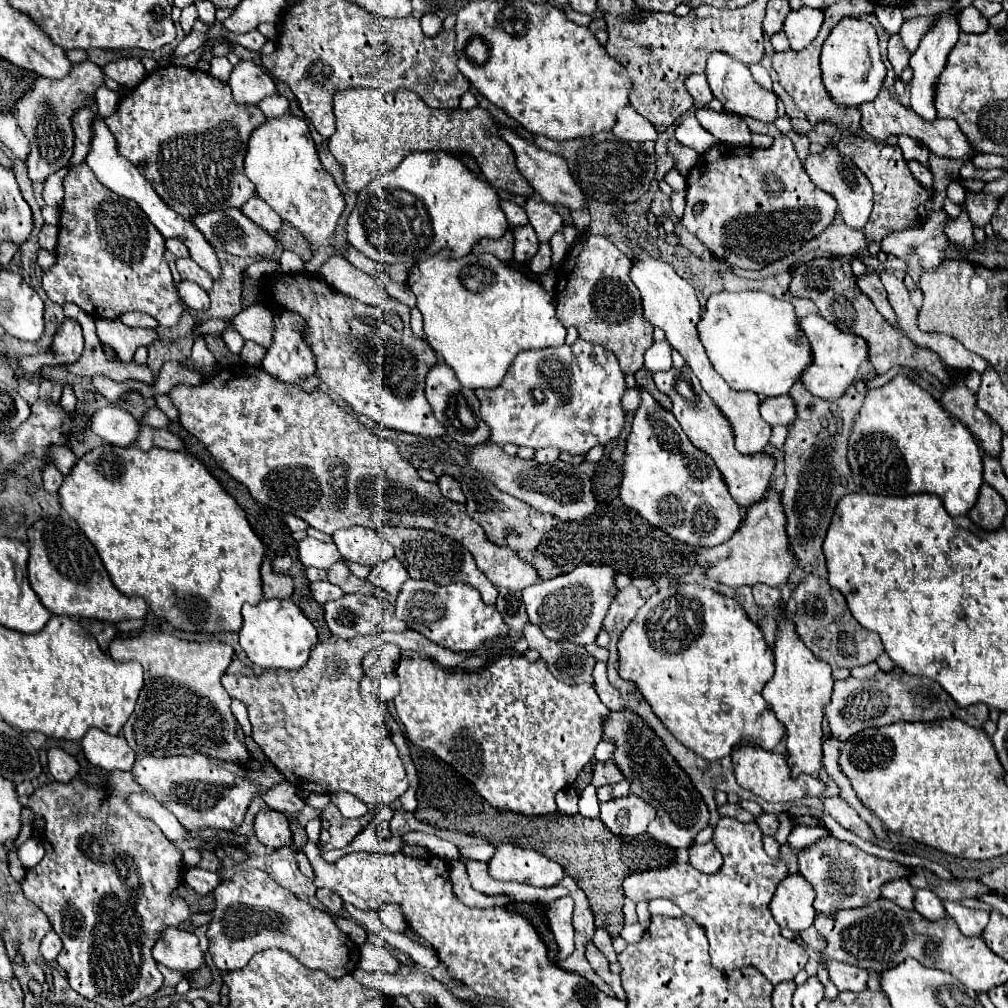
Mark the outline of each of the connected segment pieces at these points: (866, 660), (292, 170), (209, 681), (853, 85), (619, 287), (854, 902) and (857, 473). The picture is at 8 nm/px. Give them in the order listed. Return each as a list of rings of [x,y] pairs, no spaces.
[[[807,576],[797,584],[789,602],[785,604],[785,616],[795,624],[797,636],[819,658],[833,668],[855,668],[875,662],[885,650],[875,632],[867,632],[849,612],[845,598],[839,590],[831,588],[827,580],[819,576]]]
[[[283,114],[283,118],[267,118],[263,126],[253,130],[247,142],[243,168],[245,176],[255,184],[257,196],[261,196],[285,222],[293,224],[309,238],[315,248],[315,258],[307,262],[305,268],[309,272],[317,272],[319,266],[333,254],[331,238],[345,208],[345,200],[331,174],[327,174],[321,166],[305,120],[293,114]]]
[[[159,630],[141,632],[137,636],[115,638],[109,644],[109,654],[113,660],[135,660],[145,670],[145,684],[137,698],[137,706],[131,718],[123,726],[123,738],[135,750],[137,758],[141,756],[155,756],[167,758],[177,754],[205,754],[217,760],[233,762],[241,768],[247,768],[249,754],[243,742],[243,730],[231,712],[231,696],[221,686],[221,676],[225,674],[227,666],[233,660],[233,648],[225,642],[187,642],[173,634],[165,634]]]
[[[843,18],[823,44],[821,72],[823,86],[835,104],[843,108],[859,108],[861,104],[875,100],[887,72],[879,54],[875,28],[855,18]]]
[[[585,234],[571,246],[565,264],[557,270],[555,308],[565,328],[575,326],[579,338],[611,350],[619,358],[621,370],[635,374],[643,368],[643,354],[653,344],[653,326],[643,318],[639,290],[627,278],[629,266],[631,260],[607,238]]]
[[[835,836],[821,838],[815,846],[799,850],[799,872],[815,888],[815,910],[817,912],[837,912],[845,908],[865,906],[881,896],[881,884],[895,878],[907,878],[909,868],[899,862],[889,862],[863,852],[861,848],[837,840]]]
[[[905,374],[865,394],[849,438],[849,466],[855,480],[871,494],[937,494],[951,516],[965,516],[975,506],[983,484],[983,452],[971,432],[953,418],[927,390]]]

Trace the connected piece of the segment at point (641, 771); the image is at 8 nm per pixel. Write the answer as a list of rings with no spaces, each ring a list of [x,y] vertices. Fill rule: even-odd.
[[[629,710],[609,714],[603,726],[603,738],[615,740],[617,750],[613,754],[613,762],[631,782],[631,792],[657,806],[657,818],[649,824],[649,836],[671,848],[690,847],[697,832],[707,826],[709,812],[689,776],[679,770],[673,756],[663,748],[663,742],[645,726],[639,716]]]

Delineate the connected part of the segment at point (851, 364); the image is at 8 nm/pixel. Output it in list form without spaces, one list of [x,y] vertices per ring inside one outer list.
[[[819,314],[803,316],[797,322],[797,326],[803,332],[803,336],[809,340],[811,352],[813,352],[813,362],[801,374],[799,380],[803,382],[803,386],[811,394],[815,394],[815,396],[819,396],[823,400],[837,400],[851,386],[851,382],[853,382],[853,378],[855,378],[857,370],[859,370],[859,364],[863,360],[867,360],[867,342],[863,338],[859,338],[859,336],[851,336],[851,334],[845,334],[845,332],[837,330],[833,324],[829,324]]]

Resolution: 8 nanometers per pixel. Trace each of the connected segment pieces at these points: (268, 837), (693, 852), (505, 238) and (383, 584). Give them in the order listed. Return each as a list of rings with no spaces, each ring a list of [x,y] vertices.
[[[271,808],[261,810],[261,814],[255,816],[255,834],[269,848],[293,846],[287,816]]]
[[[707,842],[707,844],[701,844],[701,846],[691,846],[689,848],[689,862],[699,872],[713,874],[721,868],[723,858],[721,858],[719,850],[713,846],[713,842]]]
[[[509,228],[501,238],[497,240],[479,240],[475,246],[473,246],[473,252],[475,254],[481,254],[481,252],[489,252],[489,254],[495,254],[499,260],[503,262],[509,262],[513,258],[513,230]]]
[[[391,558],[391,560],[381,562],[379,566],[371,568],[369,578],[383,592],[397,596],[401,586],[403,586],[403,582],[409,578],[409,574],[407,574],[407,570],[401,566],[401,562],[397,558]]]

